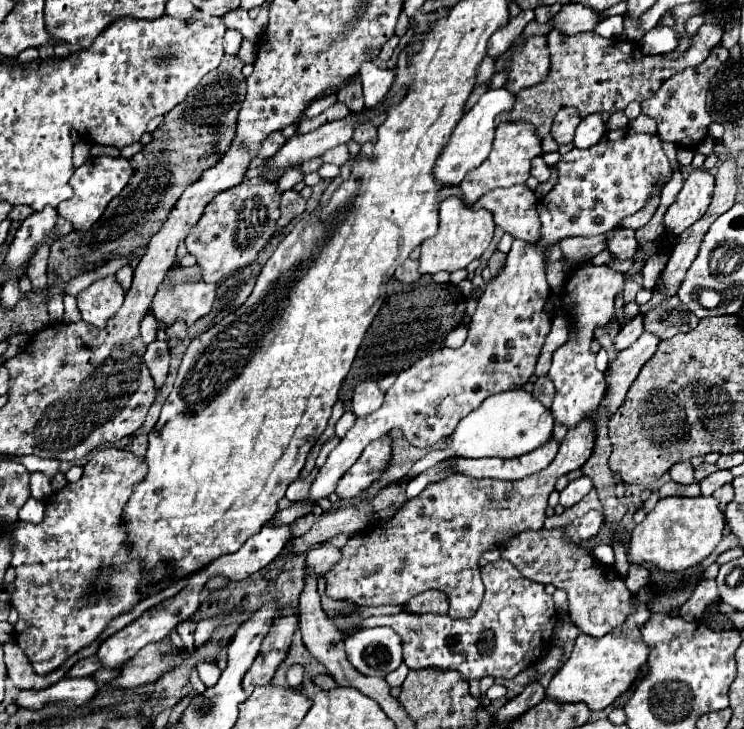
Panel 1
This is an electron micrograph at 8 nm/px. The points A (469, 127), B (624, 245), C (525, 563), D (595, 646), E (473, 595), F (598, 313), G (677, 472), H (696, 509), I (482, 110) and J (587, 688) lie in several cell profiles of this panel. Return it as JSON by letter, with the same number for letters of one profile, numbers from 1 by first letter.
{"A":1,"B":2,"C":3,"D":4,"E":5,"F":6,"G":7,"H":8,"I":1,"J":4}

